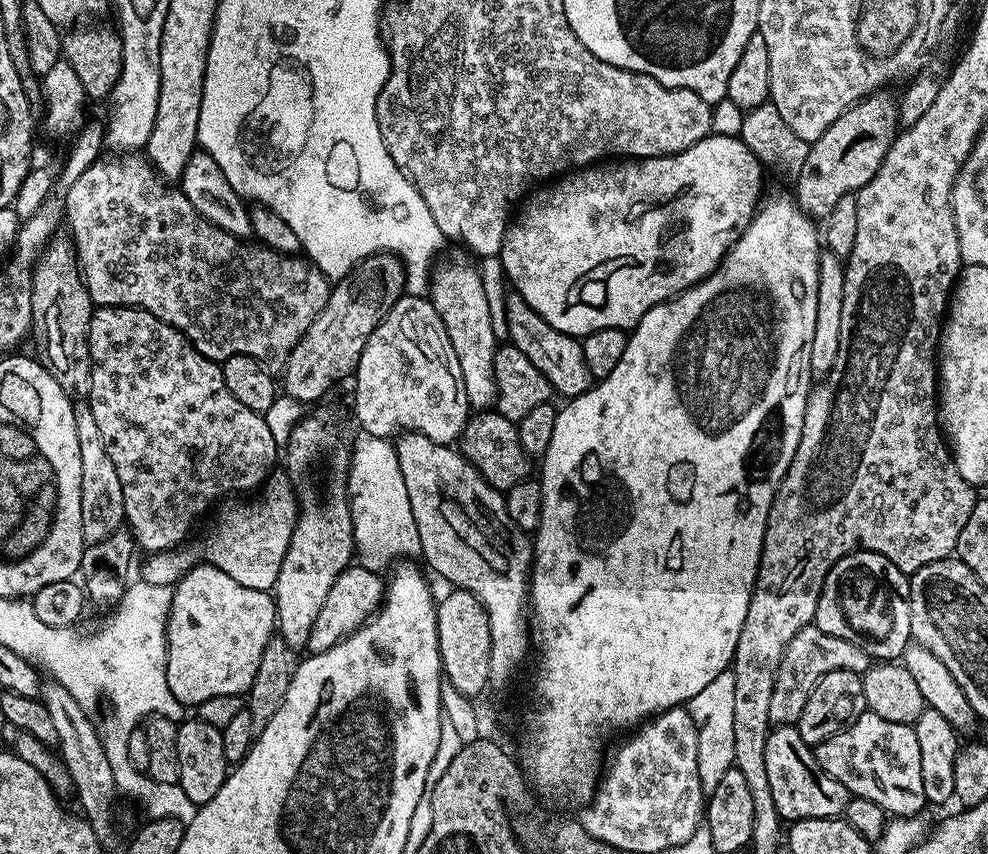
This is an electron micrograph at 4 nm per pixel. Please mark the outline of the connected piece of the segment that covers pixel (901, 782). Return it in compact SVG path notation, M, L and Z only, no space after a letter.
M863 711L851 724L815 745L816 761L830 778L842 782L852 796L870 798L870 802L878 802L885 813L897 816L919 816L928 804L926 789L922 786L922 750L918 750L918 738L913 725L886 722L886 718L878 718L878 714Z

